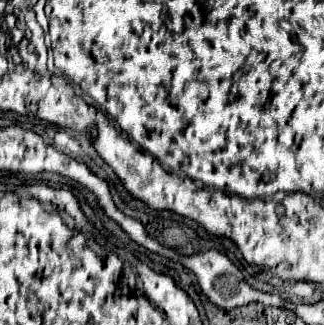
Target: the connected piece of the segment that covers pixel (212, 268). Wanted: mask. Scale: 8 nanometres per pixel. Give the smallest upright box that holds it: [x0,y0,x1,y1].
[176,251,284,309]

